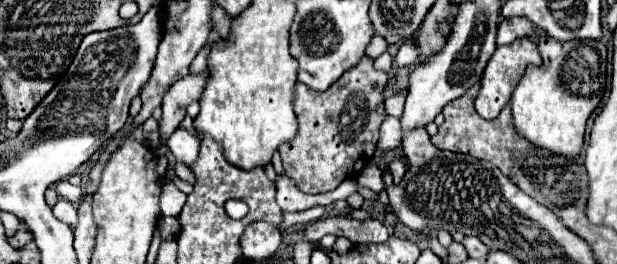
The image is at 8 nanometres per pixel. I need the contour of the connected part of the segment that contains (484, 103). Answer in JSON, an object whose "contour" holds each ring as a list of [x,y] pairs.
{"contour":[[[518,39],[516,43],[512,45],[504,45],[504,47],[496,47],[492,59],[488,61],[486,69],[484,69],[484,75],[482,75],[482,89],[476,97],[476,111],[482,119],[494,119],[502,107],[510,101],[510,95],[516,87],[516,83],[520,81],[520,75],[524,73],[524,69],[528,65],[536,65],[540,67],[542,59],[540,59],[540,53],[538,53],[538,47],[532,39]]]}

